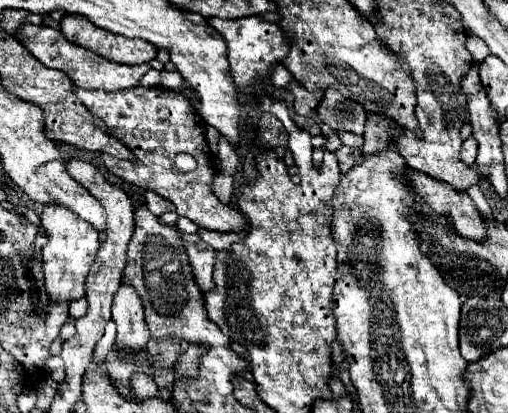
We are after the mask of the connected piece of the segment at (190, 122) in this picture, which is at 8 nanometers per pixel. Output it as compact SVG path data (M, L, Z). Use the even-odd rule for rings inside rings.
M74 87L74 93L88 107L90 113L104 119L104 123L108 125L108 133L112 137L118 137L136 155L136 163L102 155L104 165L110 173L118 175L120 179L140 189L152 189L160 197L172 201L176 205L178 215L188 217L202 229L220 233L230 233L230 231L238 233L248 227L246 217L234 207L222 205L212 191L216 169L204 137L206 123L184 95L164 87L154 87L154 89L134 87L128 91L114 91L114 93ZM178 153L190 153L198 161L198 167L190 173L178 171L178 167L174 165L174 157Z

